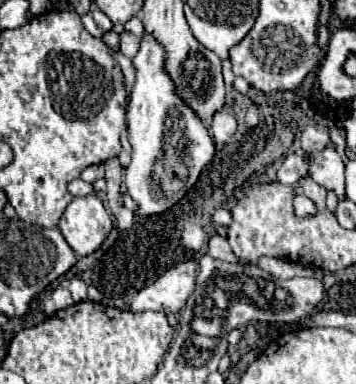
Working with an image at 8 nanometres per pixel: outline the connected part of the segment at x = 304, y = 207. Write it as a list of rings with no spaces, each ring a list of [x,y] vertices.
[[[296,196],[294,198],[294,210],[296,210],[296,214],[300,214],[300,216],[308,216],[308,214],[314,214],[314,206],[312,206],[312,200],[308,200],[308,198],[304,198],[304,196]]]

